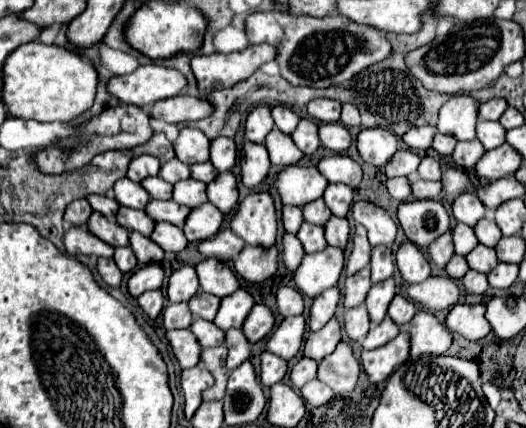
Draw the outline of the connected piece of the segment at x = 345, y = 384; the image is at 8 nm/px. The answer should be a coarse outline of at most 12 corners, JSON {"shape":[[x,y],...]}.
{"shape":[[340,341],[318,365],[318,379],[334,393],[352,391],[360,363]]}

